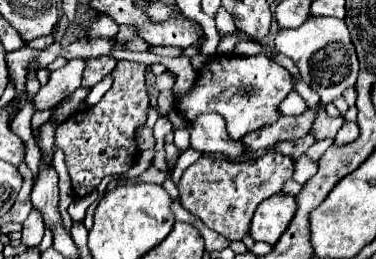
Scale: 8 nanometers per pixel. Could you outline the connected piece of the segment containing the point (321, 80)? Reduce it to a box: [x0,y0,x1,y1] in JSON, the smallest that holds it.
[276,18,358,104]

